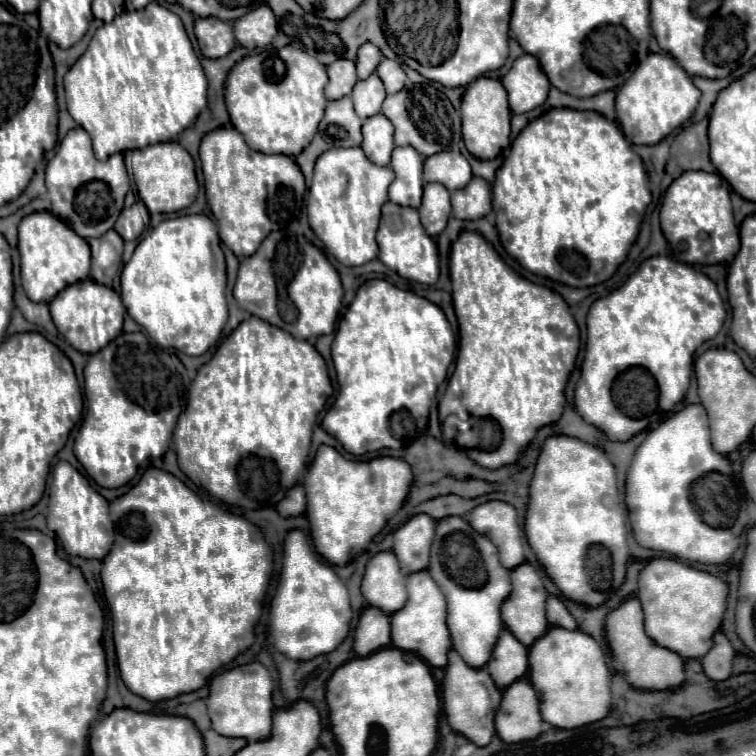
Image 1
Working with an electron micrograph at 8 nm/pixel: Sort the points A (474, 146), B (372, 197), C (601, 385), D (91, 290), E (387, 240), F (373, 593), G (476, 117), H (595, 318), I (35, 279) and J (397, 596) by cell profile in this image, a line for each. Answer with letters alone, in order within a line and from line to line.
A G
B
C H
D
E
F J
I

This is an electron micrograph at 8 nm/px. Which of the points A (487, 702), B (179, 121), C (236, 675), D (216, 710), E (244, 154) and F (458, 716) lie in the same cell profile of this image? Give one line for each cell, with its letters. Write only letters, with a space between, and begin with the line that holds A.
A F
B
C D
E

